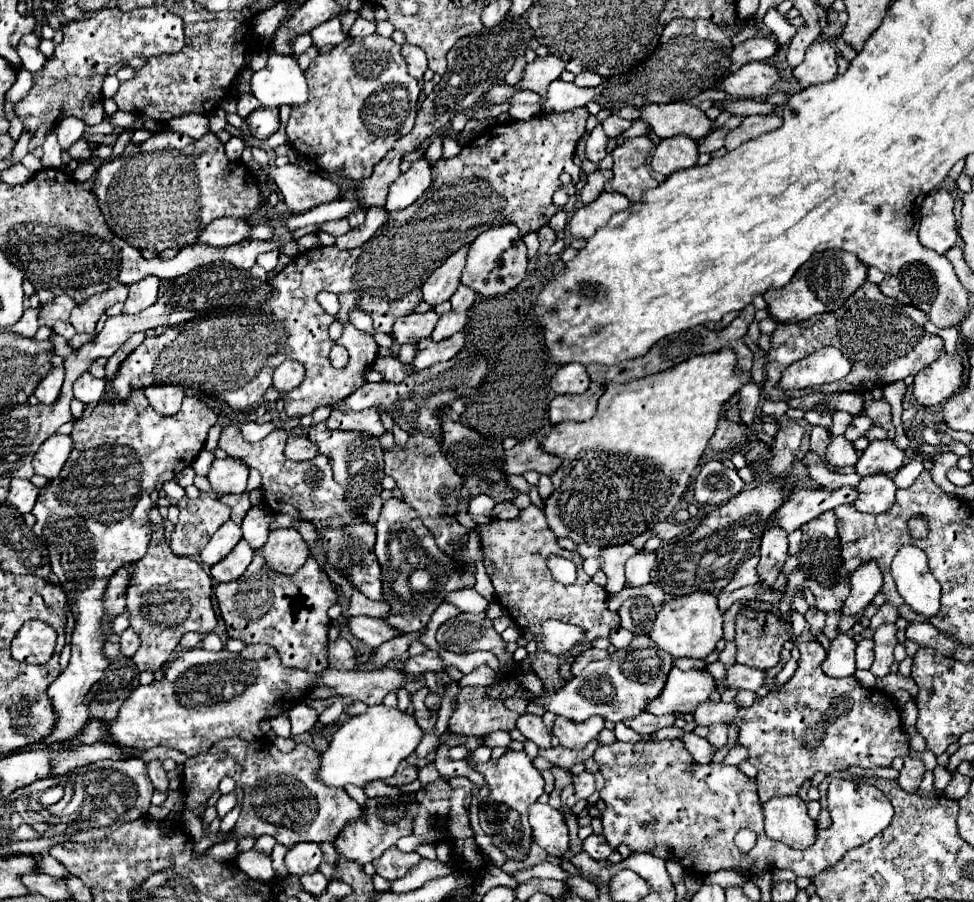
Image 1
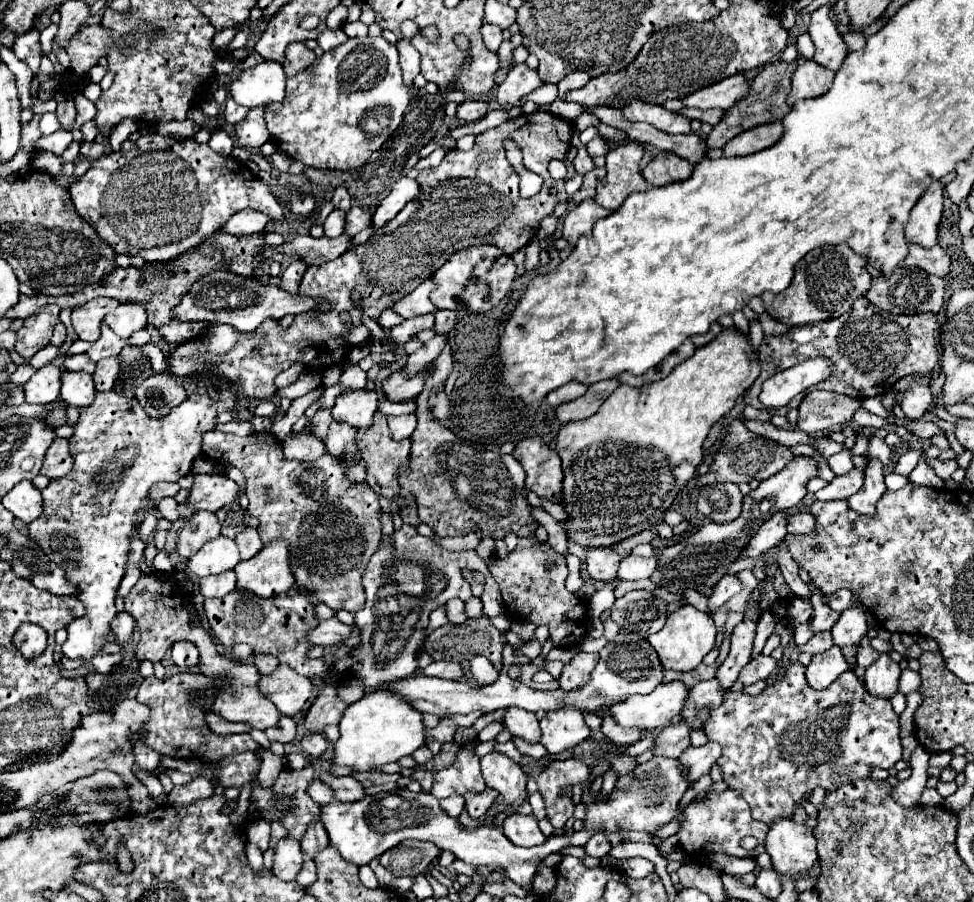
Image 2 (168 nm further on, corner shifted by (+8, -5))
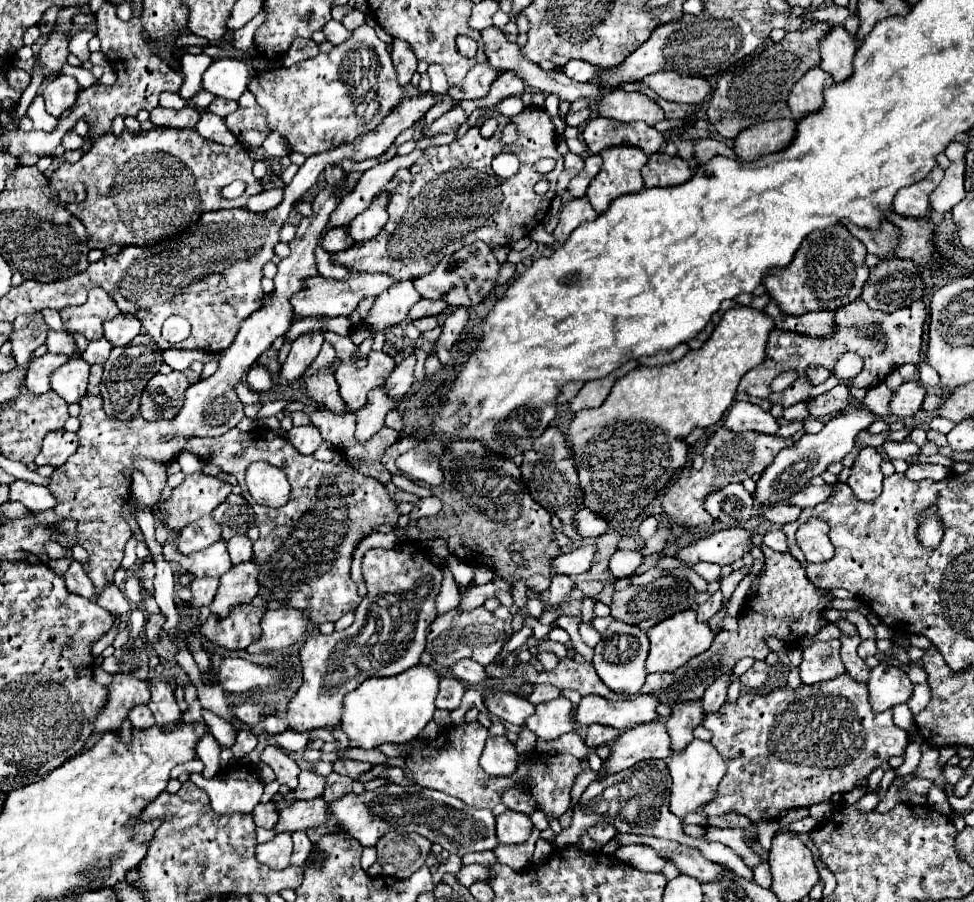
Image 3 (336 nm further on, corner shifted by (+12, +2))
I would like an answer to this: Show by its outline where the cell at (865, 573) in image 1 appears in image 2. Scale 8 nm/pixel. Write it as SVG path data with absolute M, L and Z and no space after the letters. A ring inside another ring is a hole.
M853 593L853 605L845 609L839 617L839 621L831 629L835 645L843 647L843 655L847 657L849 665L855 665L855 645L861 643L861 637L867 633L865 623L865 605L859 599L859 593Z

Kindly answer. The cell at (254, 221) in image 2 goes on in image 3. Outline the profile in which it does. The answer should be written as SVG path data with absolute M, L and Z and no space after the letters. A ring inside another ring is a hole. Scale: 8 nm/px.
M269 188L269 190L263 190L261 194L253 196L245 208L251 212L267 212L267 210L279 206L281 200L283 200L283 188Z

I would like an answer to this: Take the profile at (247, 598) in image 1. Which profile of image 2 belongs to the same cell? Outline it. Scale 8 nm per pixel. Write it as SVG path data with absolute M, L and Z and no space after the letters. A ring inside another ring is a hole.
M235 589L221 599L205 599L205 615L213 629L213 635L227 649L231 649L237 643L247 643L253 647L255 653L275 655L283 665L289 665L299 675L317 677L321 681L327 681L329 685L337 683L337 677L331 677L333 673L329 671L323 659L307 657L309 649L313 647L307 635L319 623L315 615L315 605L311 603L307 593L291 589L287 593L263 599L263 597L255 597L245 589Z

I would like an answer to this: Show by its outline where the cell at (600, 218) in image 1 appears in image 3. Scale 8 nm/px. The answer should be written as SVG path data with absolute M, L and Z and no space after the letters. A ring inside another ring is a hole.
M587 196L583 198L577 198L577 200L571 200L563 206L561 214L559 214L559 224L557 228L553 230L553 238L557 242L565 242L569 238L569 234L581 224L581 222L587 222L587 220L595 220L597 218L597 212L593 210L593 206L589 204Z

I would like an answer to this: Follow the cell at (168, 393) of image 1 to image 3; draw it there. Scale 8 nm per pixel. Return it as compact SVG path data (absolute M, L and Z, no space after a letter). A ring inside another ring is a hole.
M171 372L167 376L155 374L141 394L141 416L149 422L175 418L183 408L185 390L189 386L191 384L183 372Z

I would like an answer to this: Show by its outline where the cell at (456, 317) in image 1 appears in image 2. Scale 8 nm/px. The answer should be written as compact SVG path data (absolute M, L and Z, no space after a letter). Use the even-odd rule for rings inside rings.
M445 333L443 335L435 335L429 341L425 341L421 345L421 349L417 349L413 355L409 355L409 359L407 359L407 373L413 375L413 373L417 373L419 367L431 363L443 351L445 343L447 343L447 335Z

